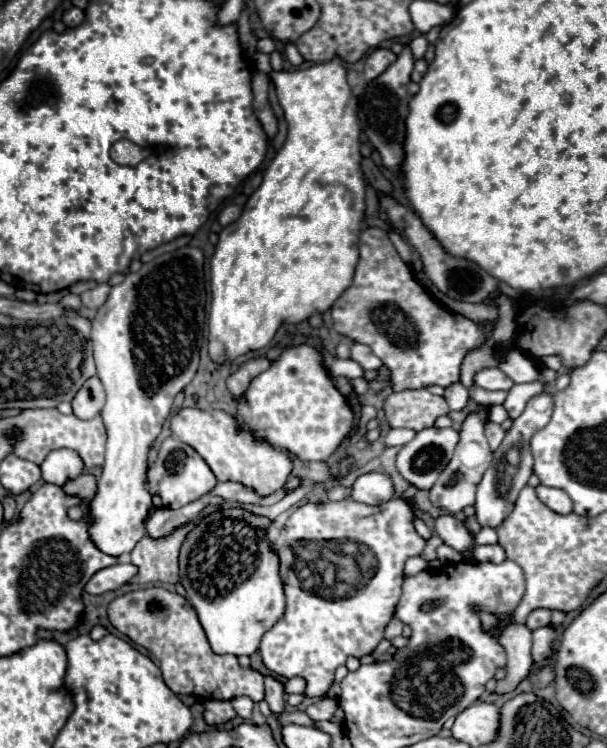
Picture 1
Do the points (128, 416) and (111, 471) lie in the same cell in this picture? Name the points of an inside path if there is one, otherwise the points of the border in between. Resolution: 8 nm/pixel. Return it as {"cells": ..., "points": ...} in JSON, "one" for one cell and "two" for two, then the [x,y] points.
{"cells":"one","points":[[121,462]]}

